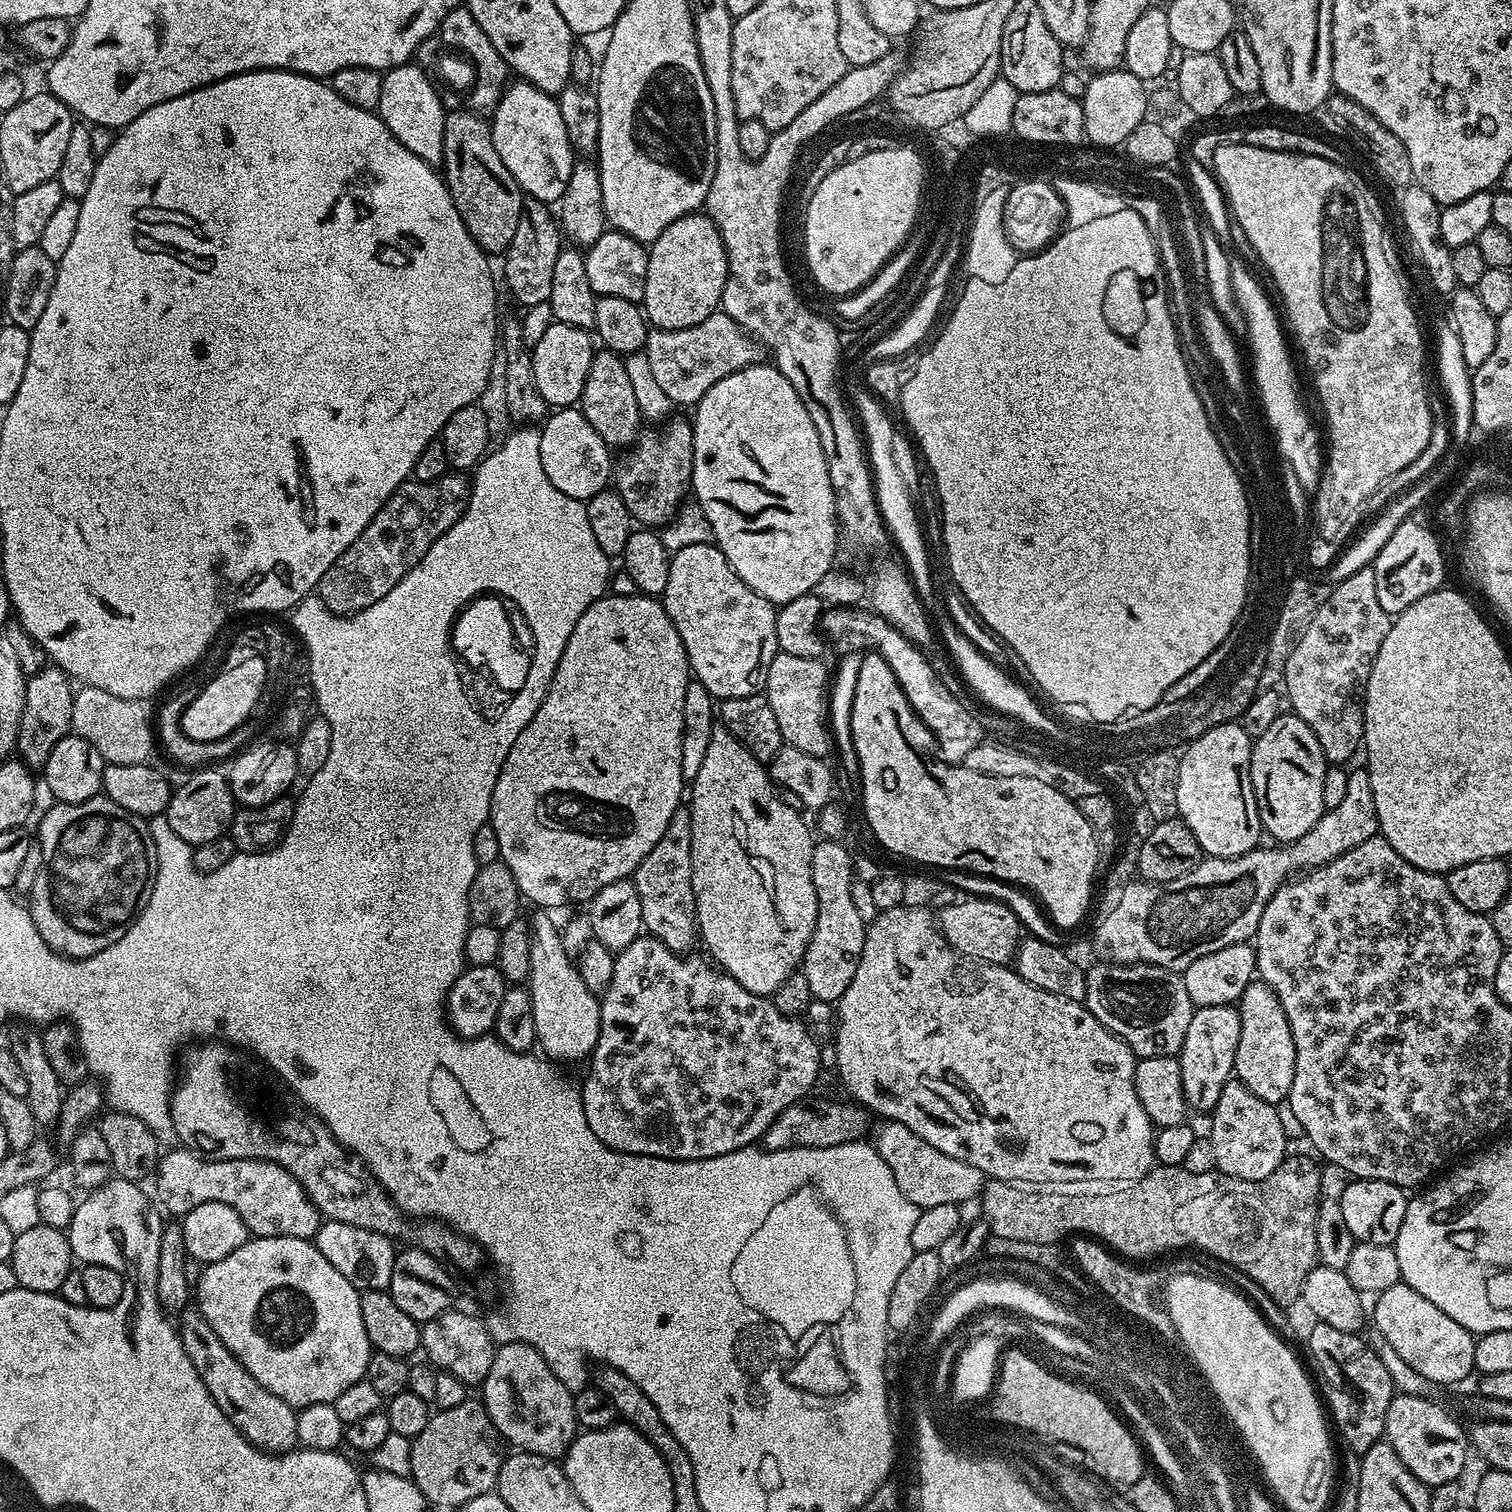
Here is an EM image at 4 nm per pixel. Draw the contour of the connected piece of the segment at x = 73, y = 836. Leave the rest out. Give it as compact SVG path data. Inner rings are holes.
M103 794L86 802L56 802L51 806L53 808L40 820L38 843L42 852L42 866L30 891L30 911L34 926L38 926L38 934L42 934L42 942L46 942L50 950L59 956L81 960L118 942L118 938L126 934L128 927L146 907L156 881L156 851L148 820L130 814L130 810L122 810L122 806Z

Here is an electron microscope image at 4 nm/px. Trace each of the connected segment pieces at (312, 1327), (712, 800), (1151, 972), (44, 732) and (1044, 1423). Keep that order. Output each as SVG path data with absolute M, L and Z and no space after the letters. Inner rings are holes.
M257 1236L249 1238L245 1244L238 1246L238 1250L234 1250L234 1254L226 1254L226 1258L222 1258L213 1264L204 1265L202 1274L194 1285L194 1304L199 1309L202 1318L209 1323L211 1330L218 1334L218 1338L222 1340L223 1345L230 1350L234 1358L266 1390L278 1395L295 1410L306 1406L314 1406L315 1404L331 1404L336 1401L338 1394L342 1394L345 1390L350 1390L350 1386L354 1386L354 1382L365 1379L368 1375L368 1363L374 1349L370 1338L366 1334L366 1326L362 1326L360 1293L356 1291L353 1284L346 1282L346 1278L342 1278L342 1274L338 1274L338 1270L334 1270L334 1266L330 1266L330 1262L326 1262L326 1258L322 1258L322 1254L317 1250L312 1240L290 1238L289 1236Z
M722 726L713 728L710 734L710 746L706 749L706 759L698 769L698 774L690 781L690 796L691 792L692 889L696 899L696 926L699 939L708 947L707 955L723 971L733 976L738 983L746 986L750 994L771 997L803 965L810 934L814 934L814 922L818 918L818 894L814 894L812 881L813 829L808 829L807 822L799 816L801 813L797 809L786 806L786 802L782 802L777 785L773 784L771 776L768 775L767 767L758 758L754 758L754 754L750 754L750 750L746 750L746 746L742 746L742 742L738 742L738 738L730 734L730 730Z
M1099 963L1086 972L1088 981L1083 1003L1090 1014L1119 1040L1126 1041L1138 1058L1179 1057L1194 1011L1183 975L1153 964Z
M46 666L33 676L27 677L15 751L29 769L43 769L45 762L50 758L50 750L58 746L62 737L69 735L72 726L73 691L69 676L55 666Z
M1022 1355L1008 1356L994 1407L998 1412L998 1420L1002 1424L1028 1425L1030 1428L1037 1429L1040 1434L1046 1434L1047 1437L1061 1437L1061 1440L1069 1440L1072 1445L1084 1448L1091 1461L1097 1462L1099 1468L1105 1472L1105 1476L1111 1480L1132 1483L1140 1476L1142 1464L1146 1459L1145 1453L1137 1437L1130 1431L1129 1425L1113 1411L1105 1398L1089 1389L1080 1388L1054 1373L1046 1374L1042 1366L1032 1364L1032 1361L1026 1360Z

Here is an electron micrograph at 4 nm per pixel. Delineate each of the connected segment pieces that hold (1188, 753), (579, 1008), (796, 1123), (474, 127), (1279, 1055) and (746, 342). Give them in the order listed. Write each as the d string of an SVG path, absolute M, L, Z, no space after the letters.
M1243 723L1214 725L1208 732L1189 743L1180 756L1180 767L1176 769L1178 816L1194 834L1194 838L1198 838L1198 846L1205 857L1225 860L1251 852L1261 843L1260 815L1252 789L1253 743L1253 737L1246 734Z
M544 910L530 916L530 974L526 981L534 1006L534 1030L539 1051L549 1061L580 1060L591 1057L600 1037L600 1001L587 988L573 957L563 944L561 929Z
M805 1098L796 1104L786 1106L762 1137L763 1147L767 1150L786 1150L787 1148L825 1148L854 1144L865 1139L868 1132L870 1113L867 1108L855 1103L834 1104L830 1100Z
M449 111L444 117L442 175L474 242L478 242L483 252L503 254L514 242L514 234L518 234L518 218L522 218L526 196L514 174L506 170L506 162L502 162L498 150L494 150L491 123L481 113L463 111Z
M1254 982L1246 986L1239 998L1240 1033L1238 1034L1238 1054L1234 1058L1235 1079L1250 1090L1250 1094L1258 1094L1262 1102L1280 1106L1287 1101L1290 1090L1294 1086L1294 1038L1290 1034L1290 1022L1286 1022L1286 1010L1282 1010L1282 1002L1278 1002L1278 994L1274 994L1271 986L1263 982Z
M722 310L712 312L706 322L698 322L698 326L686 330L652 328L642 351L648 357L654 378L676 406L699 404L714 382L722 382L722 378L757 363L762 356L761 345Z

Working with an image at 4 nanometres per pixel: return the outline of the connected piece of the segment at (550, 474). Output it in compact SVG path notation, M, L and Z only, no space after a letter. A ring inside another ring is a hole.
M576 406L553 411L543 421L540 428L540 457L546 478L550 478L550 482L562 490L562 494L575 500L586 502L594 494L605 491L614 476L613 453L608 444L598 438L598 430L586 422Z

